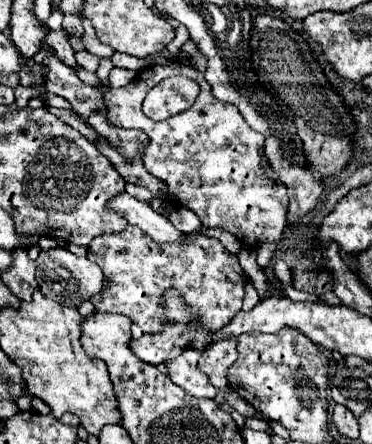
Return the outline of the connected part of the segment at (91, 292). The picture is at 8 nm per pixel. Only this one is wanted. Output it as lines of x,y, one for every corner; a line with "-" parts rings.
53,248
49,252
41,252
37,258
37,280
39,280
39,290
49,296
51,300
67,306
79,308
81,302
89,300
95,296
95,292
101,292
103,286
103,272
97,264
93,264
89,258
75,256
73,252
65,248

